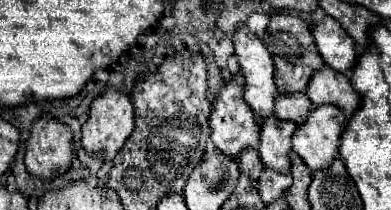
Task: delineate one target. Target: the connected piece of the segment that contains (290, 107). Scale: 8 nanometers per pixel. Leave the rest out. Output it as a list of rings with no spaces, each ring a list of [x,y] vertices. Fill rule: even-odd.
[[[299,92],[295,96],[279,96],[279,100],[275,100],[275,116],[279,120],[291,120],[295,124],[303,124],[311,110],[313,110],[311,100]]]

